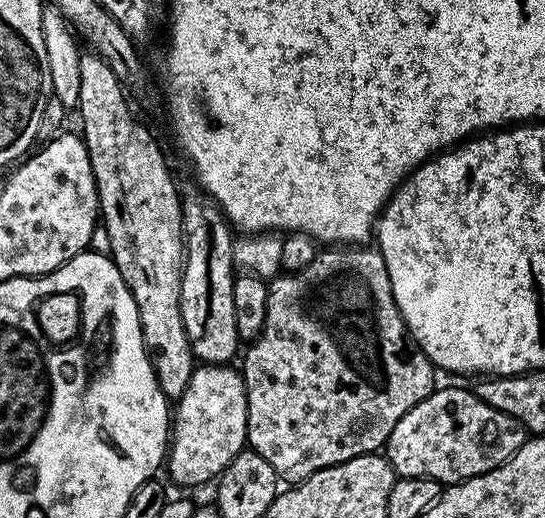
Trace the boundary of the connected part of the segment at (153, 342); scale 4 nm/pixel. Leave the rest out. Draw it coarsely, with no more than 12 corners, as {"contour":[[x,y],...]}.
{"contour":[[80,57],[101,227],[177,401],[183,201],[119,78]]}

